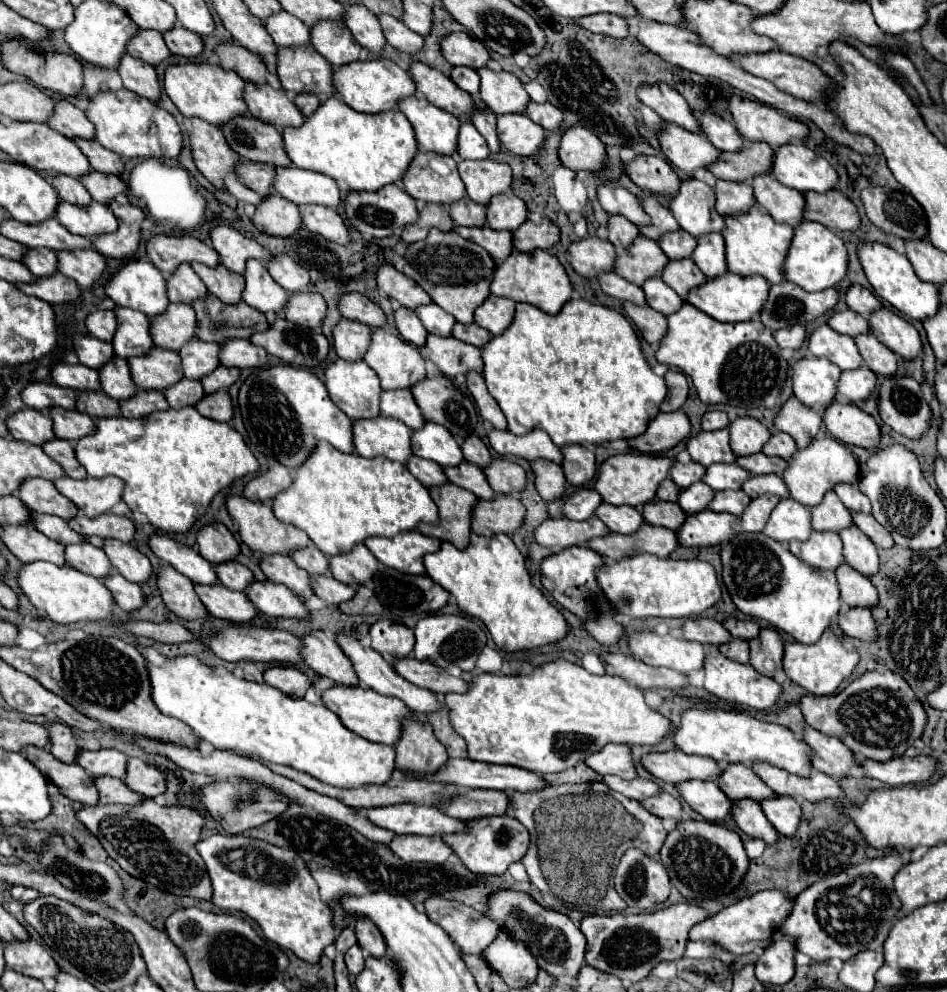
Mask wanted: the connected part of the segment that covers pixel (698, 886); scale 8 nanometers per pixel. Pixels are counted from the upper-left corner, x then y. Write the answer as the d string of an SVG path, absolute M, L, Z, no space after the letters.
M705 820L679 822L677 828L673 832L669 832L669 836L659 852L659 858L671 878L671 884L689 900L705 900L705 898L713 900L713 898L731 894L735 888L739 888L739 884L743 882L743 876L747 874L747 868L749 868L749 858L747 858L747 852L743 848L739 834L733 830L727 830L723 826L717 826L713 822L705 822Z

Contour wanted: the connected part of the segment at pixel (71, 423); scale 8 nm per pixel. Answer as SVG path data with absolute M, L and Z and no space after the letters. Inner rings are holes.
M55 406L49 410L49 416L53 418L55 436L67 442L77 442L83 436L91 436L97 430L97 424L93 422L93 418L77 410L63 410Z

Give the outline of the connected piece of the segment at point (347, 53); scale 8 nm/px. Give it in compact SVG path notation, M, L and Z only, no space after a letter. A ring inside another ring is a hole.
M319 22L311 28L311 42L315 50L335 68L359 60L361 46L351 36L343 22Z

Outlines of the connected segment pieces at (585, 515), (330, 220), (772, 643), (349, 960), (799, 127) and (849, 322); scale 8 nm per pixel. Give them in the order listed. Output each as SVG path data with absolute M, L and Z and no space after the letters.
M583 488L573 498L567 498L563 512L569 520L589 520L595 516L595 508L599 508L601 496L595 490Z
M307 204L307 206L299 206L299 210L301 210L305 226L311 232L321 234L323 238L327 238L335 244L349 244L351 242L349 226L345 224L345 220L333 208Z
M761 630L755 640L749 640L751 646L751 666L763 676L773 678L777 670L783 670L783 652L785 644L777 630Z
M351 946L351 948L347 950L347 954L345 954L345 964L347 964L349 974L353 974L353 976L363 970L365 958L363 958L363 952L361 952L359 946Z
M733 96L729 110L741 136L749 142L765 142L771 148L779 148L791 144L793 138L803 142L809 136L807 124L761 102Z
M845 310L845 312L835 312L831 314L829 318L829 326L839 332L839 334L847 334L851 338L859 336L859 334L869 334L871 328L869 328L869 320L861 314L855 314L851 310Z

